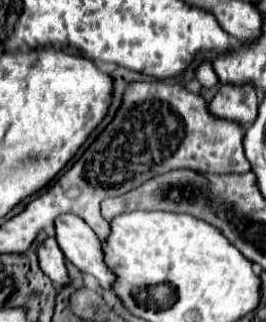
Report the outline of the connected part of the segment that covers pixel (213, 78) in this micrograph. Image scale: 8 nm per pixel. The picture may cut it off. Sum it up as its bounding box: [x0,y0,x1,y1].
[195,60,219,88]

